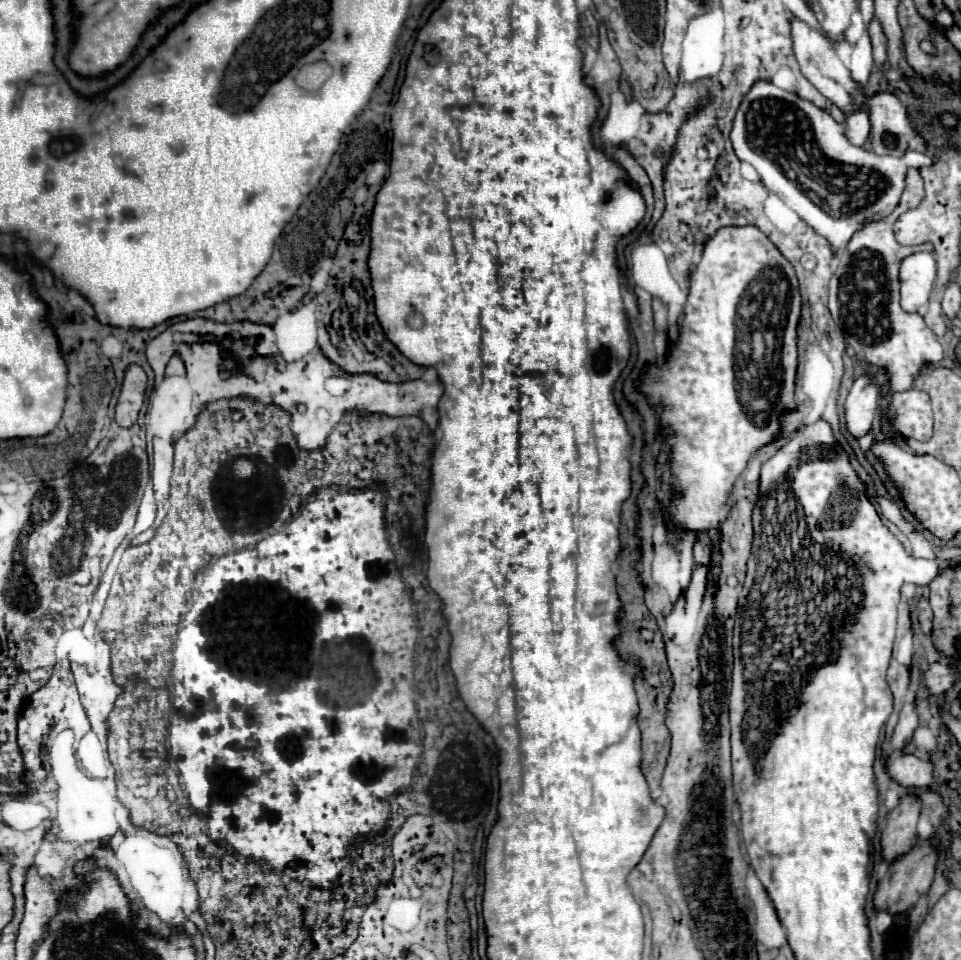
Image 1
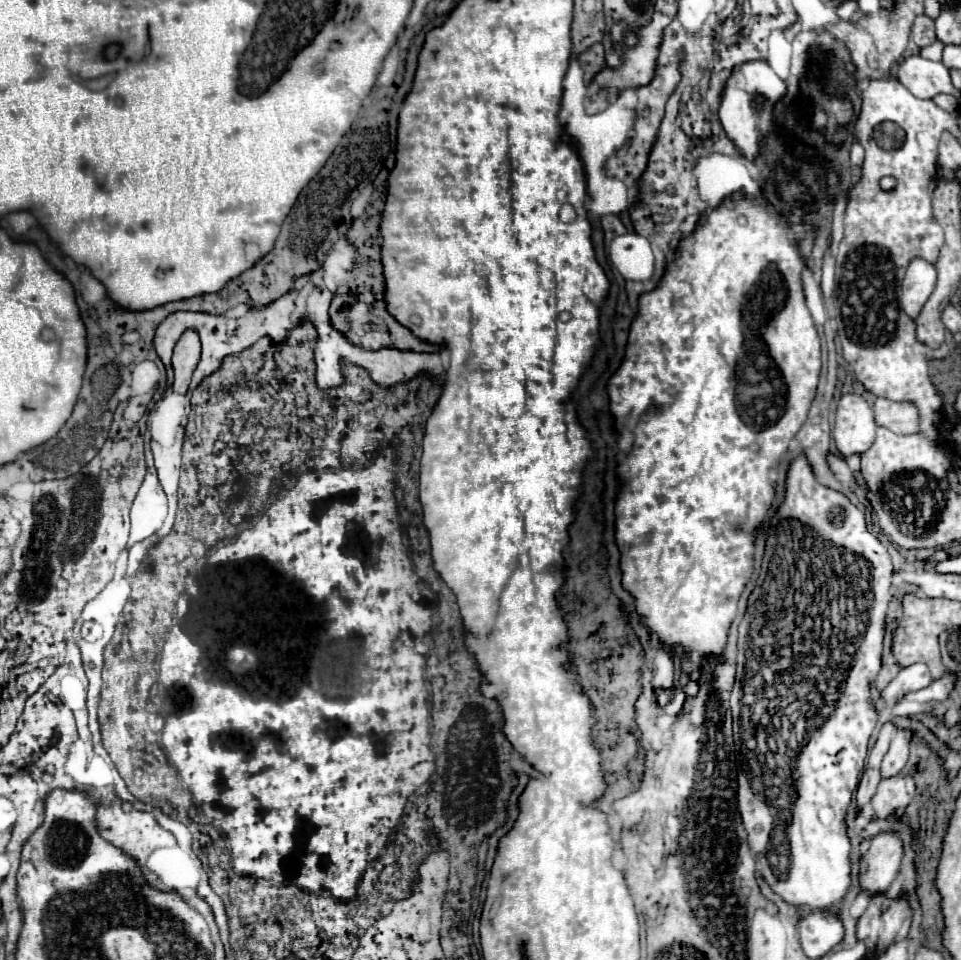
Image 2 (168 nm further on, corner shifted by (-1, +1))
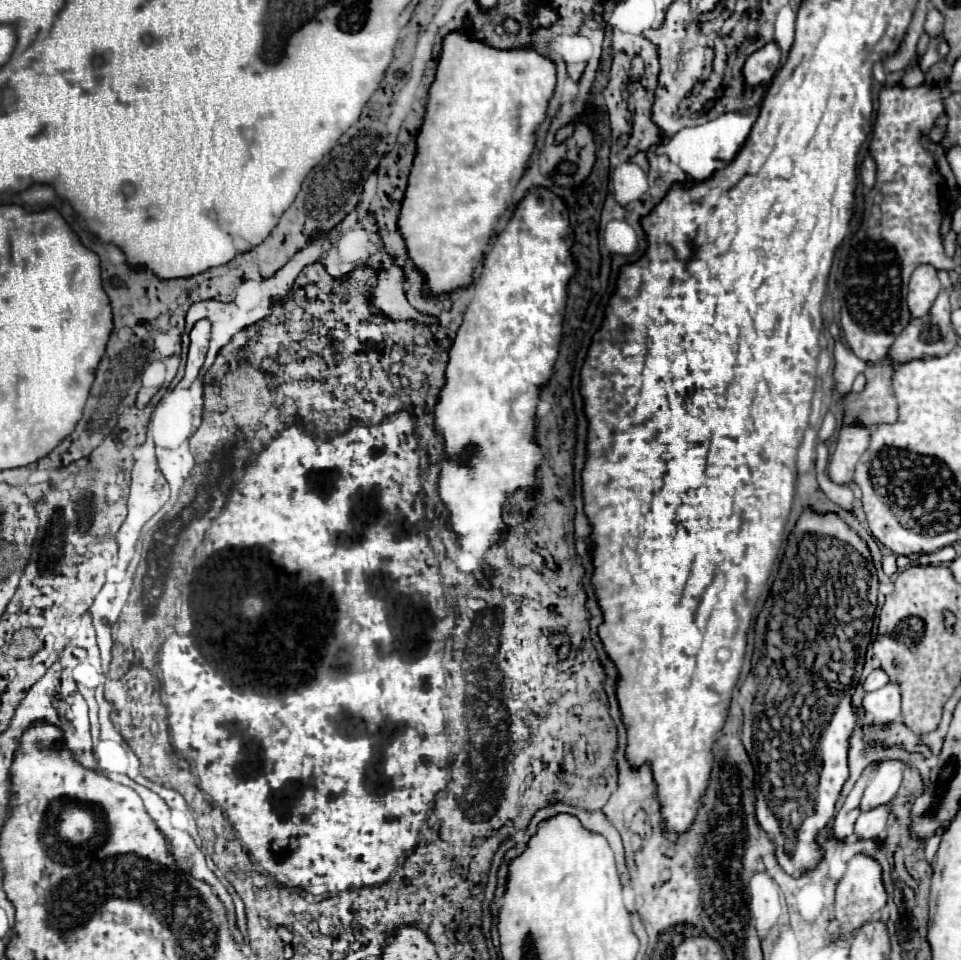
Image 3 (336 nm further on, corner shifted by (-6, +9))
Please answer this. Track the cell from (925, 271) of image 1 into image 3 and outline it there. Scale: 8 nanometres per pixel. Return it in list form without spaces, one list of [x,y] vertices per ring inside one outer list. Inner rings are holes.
[[[932,265],[916,267],[908,287],[908,307],[912,317],[924,317],[930,311],[940,289],[942,287],[940,287],[936,269]]]

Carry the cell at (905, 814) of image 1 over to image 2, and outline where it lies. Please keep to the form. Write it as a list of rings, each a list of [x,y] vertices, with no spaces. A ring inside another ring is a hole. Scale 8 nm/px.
[[[895,831],[881,833],[873,837],[867,853],[861,859],[861,889],[867,889],[869,893],[885,893],[903,859],[903,841]]]

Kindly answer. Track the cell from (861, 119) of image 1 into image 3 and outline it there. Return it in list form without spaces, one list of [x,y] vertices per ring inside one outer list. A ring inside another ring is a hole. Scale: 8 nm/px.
[[[872,157],[864,159],[862,169],[860,169],[860,177],[862,177],[862,183],[864,183],[866,189],[874,187],[874,181],[876,181],[876,163],[874,163]]]

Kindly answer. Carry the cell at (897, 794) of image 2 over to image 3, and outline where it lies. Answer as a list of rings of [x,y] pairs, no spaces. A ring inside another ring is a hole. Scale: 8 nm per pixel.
[[[882,805],[882,809],[862,813],[854,825],[856,839],[878,839],[880,833],[886,829],[888,811],[890,811],[890,805]]]

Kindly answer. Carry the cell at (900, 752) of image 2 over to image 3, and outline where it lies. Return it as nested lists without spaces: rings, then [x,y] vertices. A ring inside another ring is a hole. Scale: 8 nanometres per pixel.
[[[900,761],[880,763],[874,779],[864,789],[864,795],[862,795],[862,801],[860,801],[860,811],[872,811],[872,809],[888,803],[900,787],[904,767],[906,765],[900,763]]]

